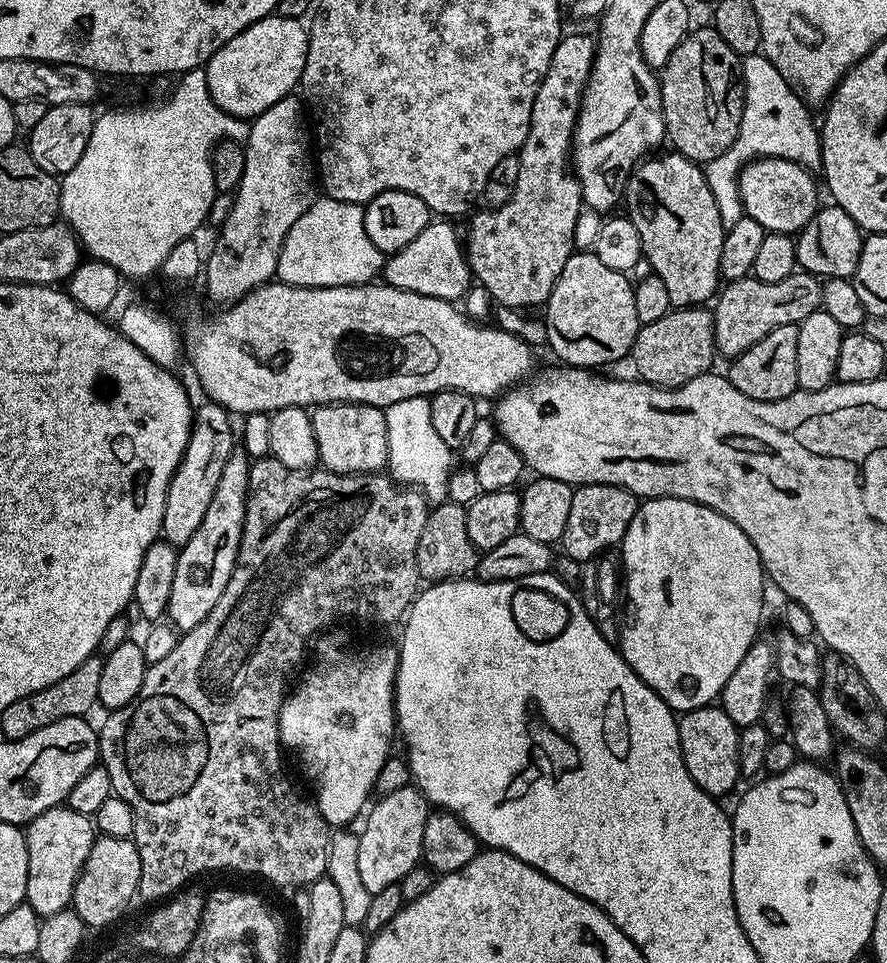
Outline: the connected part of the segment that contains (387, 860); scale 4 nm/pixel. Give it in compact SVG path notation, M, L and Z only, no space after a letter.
M415 786L394 790L394 794L381 796L375 802L376 805L373 803L367 809L368 821L356 844L356 876L368 894L399 884L412 867L421 863L424 851L422 834L430 811L428 799Z

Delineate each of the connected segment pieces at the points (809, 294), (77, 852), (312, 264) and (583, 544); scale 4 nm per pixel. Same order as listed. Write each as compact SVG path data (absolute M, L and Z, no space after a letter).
M797 270L782 282L762 282L755 278L745 278L725 283L715 297L714 338L716 350L721 357L741 356L754 342L762 342L770 330L778 326L800 325L810 314L821 311L824 285L821 277L811 276L808 272Z
M67 806L46 810L42 814L38 814L38 818L34 818L27 824L24 841L28 851L28 869L26 870L26 894L24 899L39 916L42 918L53 916L71 905L76 879L80 877L82 866L94 846L97 835L93 817L78 814L78 810Z
M317 198L290 226L280 251L276 276L299 288L329 288L351 284L371 284L381 275L386 256L366 234L364 209L359 204Z
M581 484L573 491L570 502L570 515L566 518L566 530L562 541L563 555L578 561L588 560L591 556L607 553L607 548L615 549L630 526L638 507L638 498L618 486L609 484Z

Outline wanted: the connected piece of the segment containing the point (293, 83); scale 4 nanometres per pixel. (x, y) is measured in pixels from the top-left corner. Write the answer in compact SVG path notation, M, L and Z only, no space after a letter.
M273 14L263 16L230 42L226 42L203 65L210 98L226 114L251 121L274 102L289 95L299 85L306 66L308 28L299 19Z

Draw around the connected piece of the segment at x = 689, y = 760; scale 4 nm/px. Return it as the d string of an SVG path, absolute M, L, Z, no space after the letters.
M709 706L707 708L695 708L689 712L683 713L678 720L678 738L682 746L682 758L686 762L686 770L690 778L704 791L707 796L721 798L727 792L732 792L736 788L736 783L742 780L740 774L740 763L738 762L738 738L740 729L718 706Z

